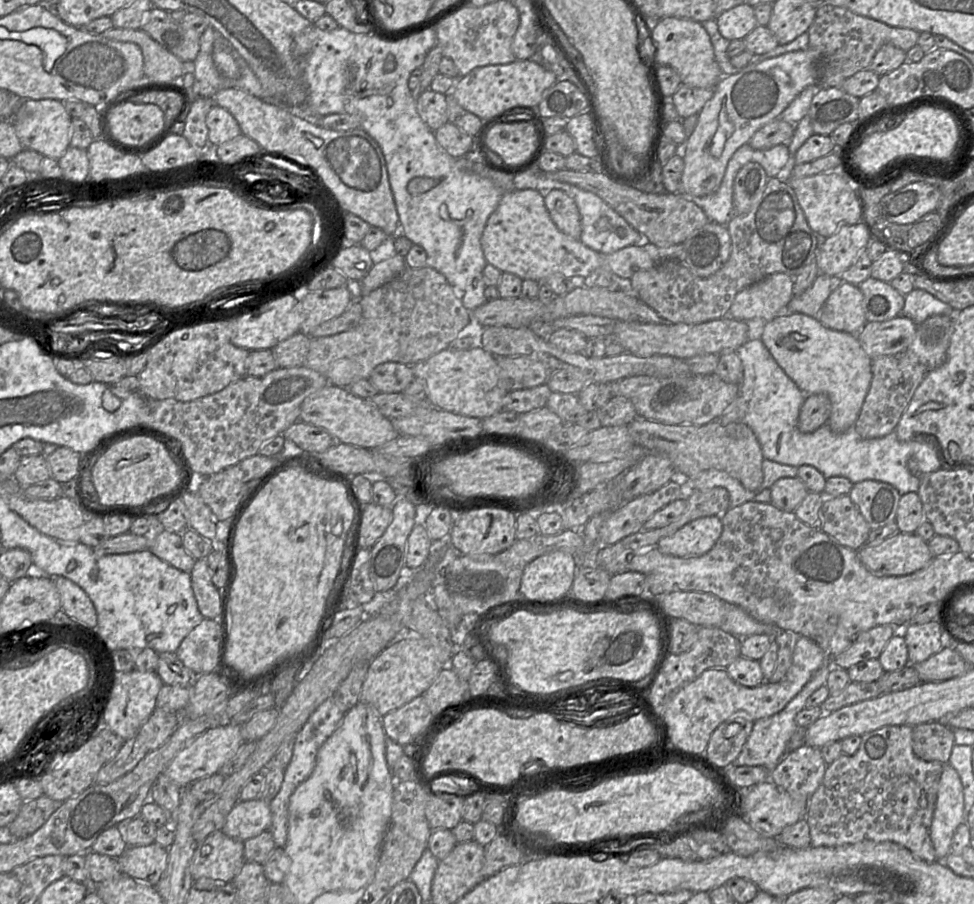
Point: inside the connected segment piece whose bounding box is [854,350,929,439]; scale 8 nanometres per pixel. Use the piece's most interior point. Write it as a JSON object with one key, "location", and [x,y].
{"location":[895,378]}

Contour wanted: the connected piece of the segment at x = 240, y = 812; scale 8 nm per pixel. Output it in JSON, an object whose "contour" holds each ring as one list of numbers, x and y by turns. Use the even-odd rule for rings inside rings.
{"contour":[[256,798,238,801,227,815,222,831,244,842,269,830,271,823,270,803]]}

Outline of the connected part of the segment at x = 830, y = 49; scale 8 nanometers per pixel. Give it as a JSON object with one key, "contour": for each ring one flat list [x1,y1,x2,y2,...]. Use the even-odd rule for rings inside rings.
{"contour":[[825,3,817,9,813,23,808,29,809,48,818,51,821,57,818,86,821,89,840,87,842,82,858,71,867,69,877,51,885,44,892,44,905,52,917,44,920,33,913,29,889,26,883,22,852,12,843,7]]}

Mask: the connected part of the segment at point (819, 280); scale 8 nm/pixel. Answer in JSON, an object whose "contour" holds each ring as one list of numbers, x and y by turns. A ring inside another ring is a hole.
{"contour":[[820,273,810,288,800,295,794,295,782,313,801,313,819,319,825,302,842,282,840,276]]}

